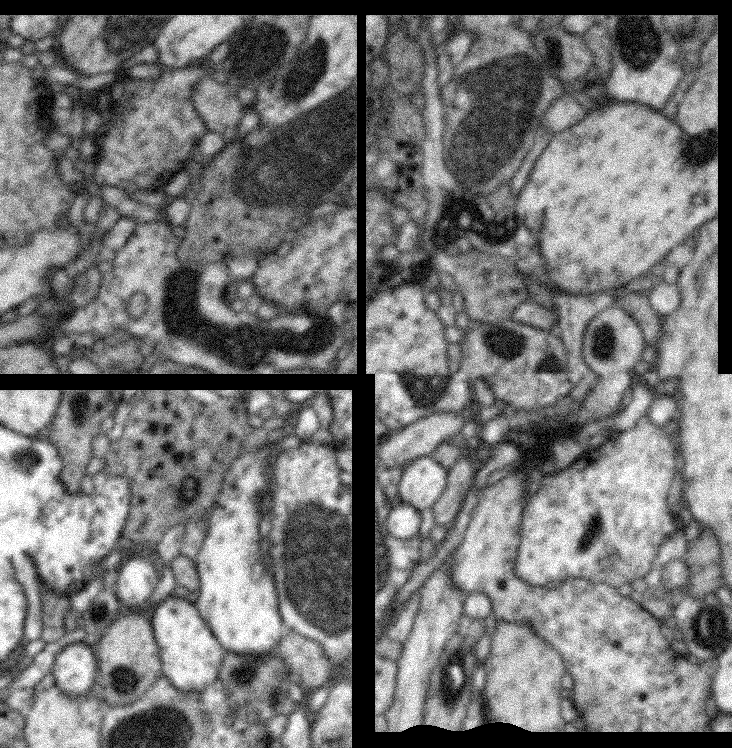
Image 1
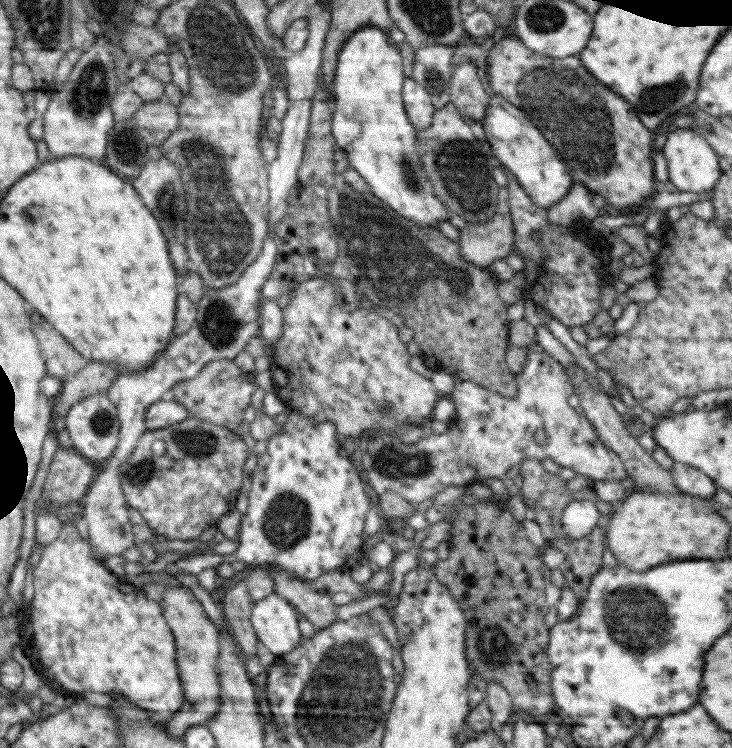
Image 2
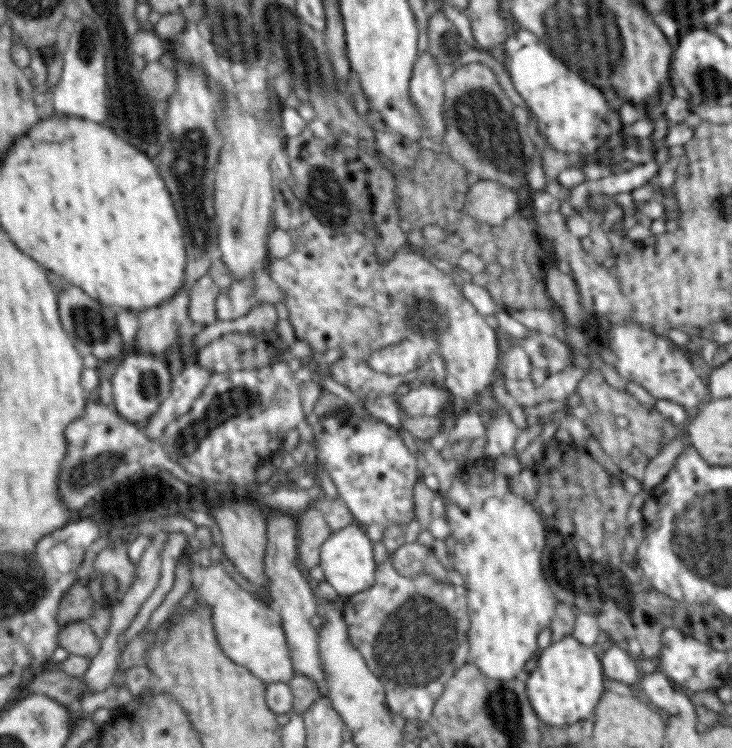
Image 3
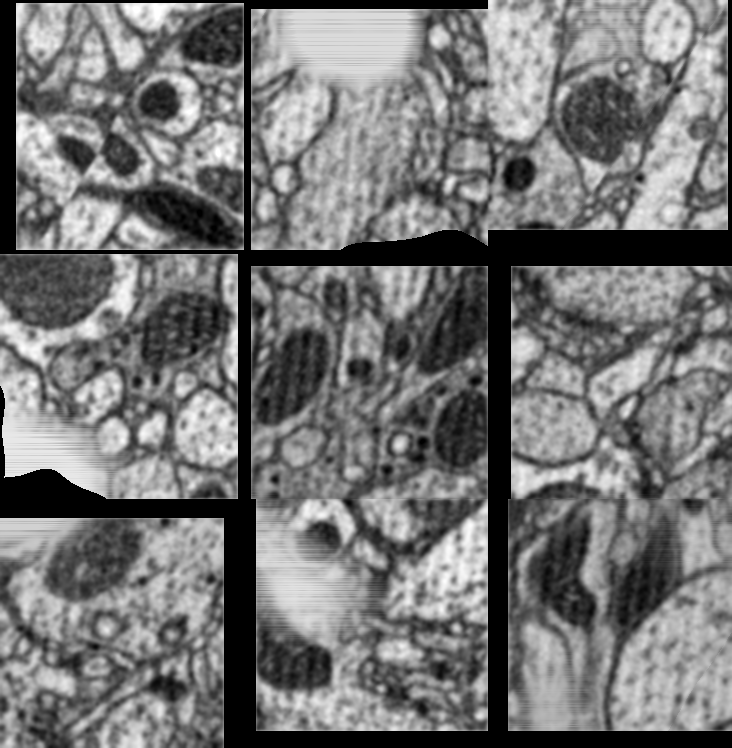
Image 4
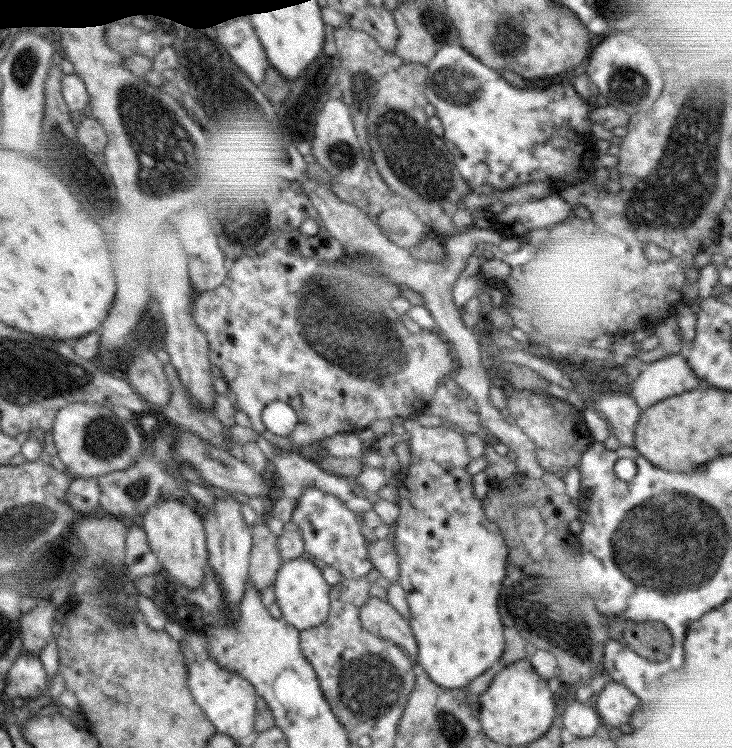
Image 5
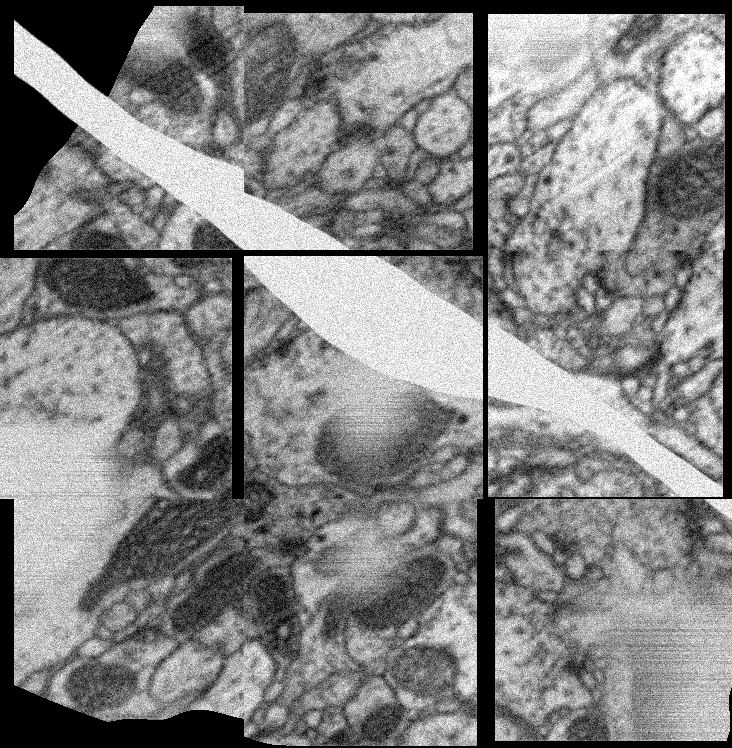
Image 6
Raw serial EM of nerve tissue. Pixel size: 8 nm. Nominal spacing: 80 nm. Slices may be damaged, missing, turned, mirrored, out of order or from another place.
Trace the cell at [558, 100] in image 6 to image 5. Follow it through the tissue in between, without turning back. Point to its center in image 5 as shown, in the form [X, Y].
[377, 616]

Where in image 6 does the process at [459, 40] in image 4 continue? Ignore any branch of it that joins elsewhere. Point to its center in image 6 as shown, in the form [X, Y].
[225, 23]

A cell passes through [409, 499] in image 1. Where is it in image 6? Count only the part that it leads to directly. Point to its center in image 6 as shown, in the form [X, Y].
[443, 129]

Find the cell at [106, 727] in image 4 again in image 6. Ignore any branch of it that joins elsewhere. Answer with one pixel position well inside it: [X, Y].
[455, 179]

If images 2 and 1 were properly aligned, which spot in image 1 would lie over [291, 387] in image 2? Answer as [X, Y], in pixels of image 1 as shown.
[421, 272]

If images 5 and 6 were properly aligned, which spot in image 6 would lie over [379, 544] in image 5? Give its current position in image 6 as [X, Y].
[514, 188]

